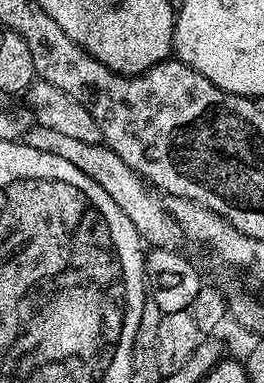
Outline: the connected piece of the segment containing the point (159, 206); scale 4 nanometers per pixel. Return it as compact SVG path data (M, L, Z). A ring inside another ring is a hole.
M36 122L31 123L30 127L26 129L24 142L36 150L44 150L44 154L56 154L56 158L64 158L64 162L72 162L72 166L76 166L76 170L88 174L88 178L92 178L92 182L96 182L96 186L100 186L100 190L104 190L104 194L108 194L108 198L112 198L112 202L116 202L116 206L120 206L120 210L124 210L124 214L128 214L128 222L132 222L136 226L139 237L147 245L168 248L175 247L176 242L181 241L181 228L170 217L165 205L157 200L159 197L152 196L151 189L147 187L141 177L132 171L128 162L124 162L124 158L120 158L120 154L116 154L105 144L79 142L76 138L60 134L56 130L48 130L48 126L40 126Z

